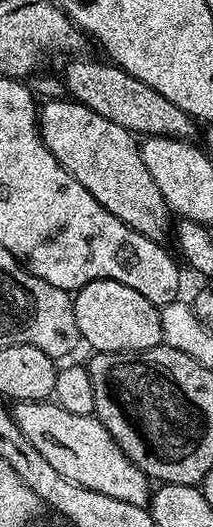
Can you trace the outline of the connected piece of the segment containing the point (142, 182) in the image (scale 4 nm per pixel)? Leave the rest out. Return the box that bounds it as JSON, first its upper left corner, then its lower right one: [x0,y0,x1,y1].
[38,100,172,243]

